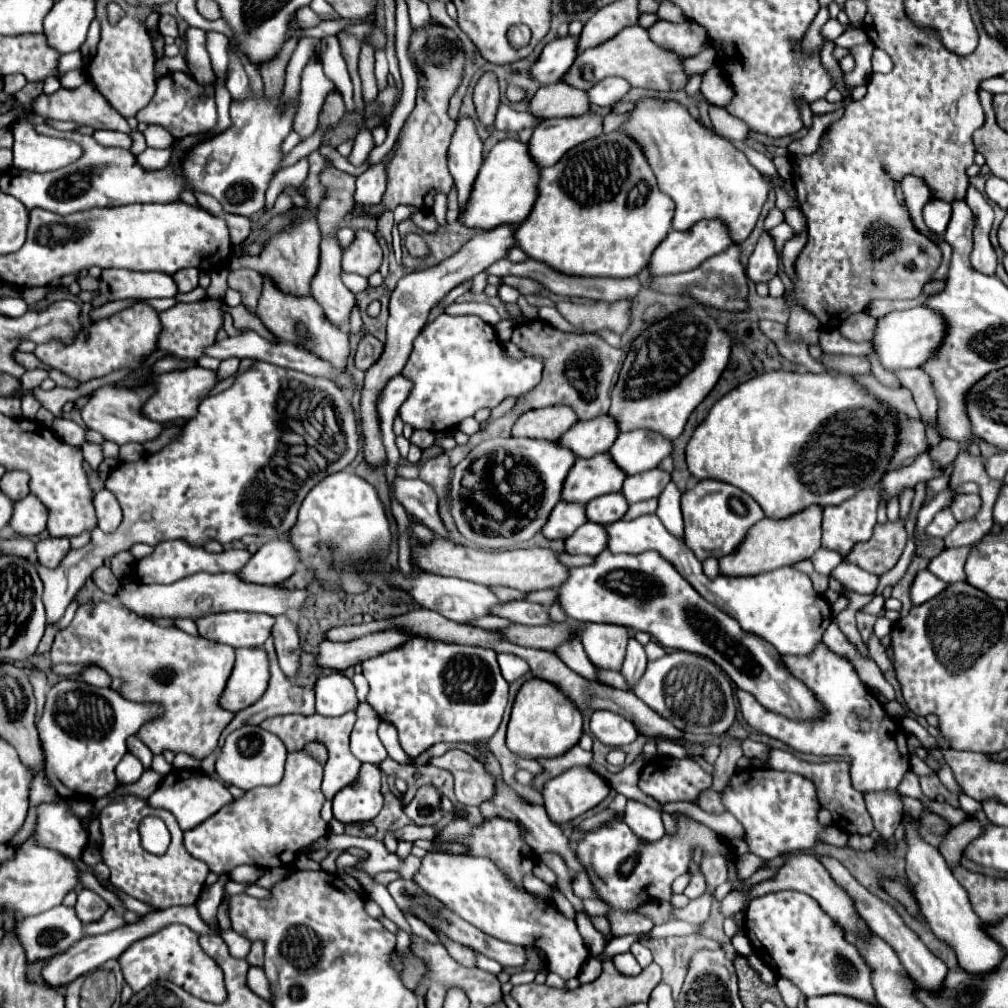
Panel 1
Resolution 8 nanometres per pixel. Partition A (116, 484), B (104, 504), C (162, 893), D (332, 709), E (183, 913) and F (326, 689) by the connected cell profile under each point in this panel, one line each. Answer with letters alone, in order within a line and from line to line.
A
B
C
D F
E

